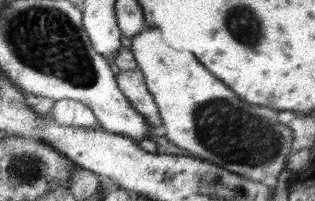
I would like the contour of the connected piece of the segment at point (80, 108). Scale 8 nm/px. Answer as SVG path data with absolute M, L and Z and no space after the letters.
M59 99L54 102L52 119L62 127L99 127L97 117L88 105L76 99Z

